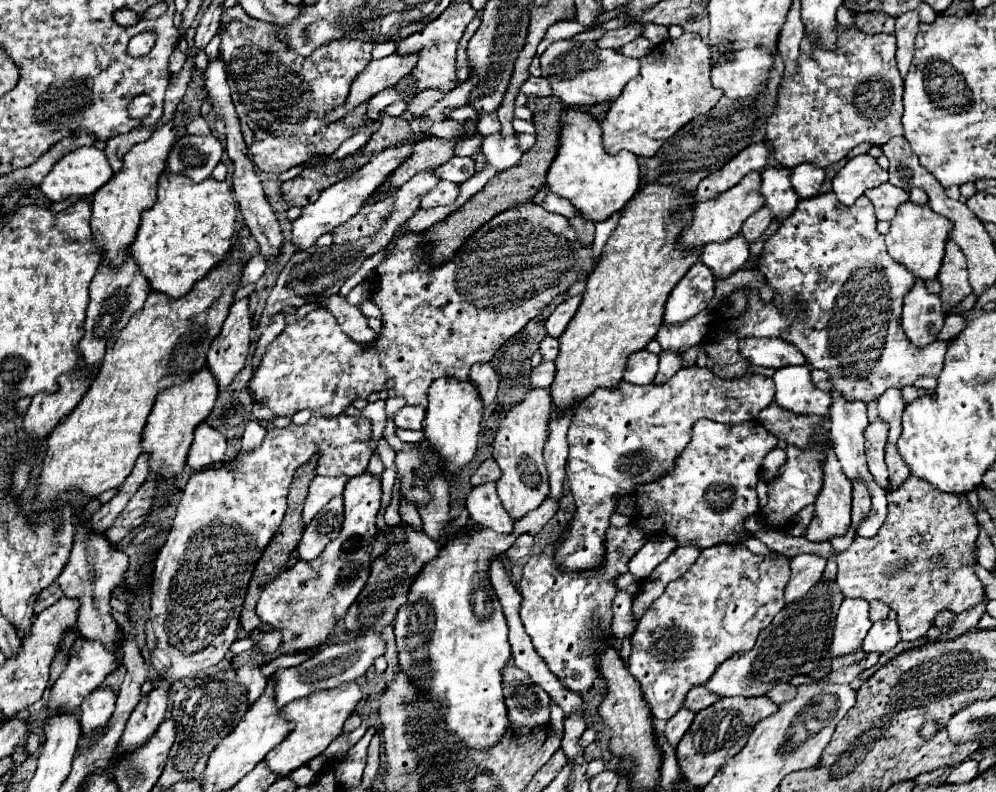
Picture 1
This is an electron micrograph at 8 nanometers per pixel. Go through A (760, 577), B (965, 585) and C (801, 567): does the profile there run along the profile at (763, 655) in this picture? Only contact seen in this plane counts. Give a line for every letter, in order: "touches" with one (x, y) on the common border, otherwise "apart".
A: touches (747, 650)
B: touches (839, 588)
C: touches (806, 593)

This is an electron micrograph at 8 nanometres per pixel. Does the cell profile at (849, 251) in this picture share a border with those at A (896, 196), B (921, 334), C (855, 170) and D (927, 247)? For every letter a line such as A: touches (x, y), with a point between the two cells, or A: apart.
A: touches (873, 206)
B: touches (902, 326)
C: touches (845, 204)
D: touches (897, 261)

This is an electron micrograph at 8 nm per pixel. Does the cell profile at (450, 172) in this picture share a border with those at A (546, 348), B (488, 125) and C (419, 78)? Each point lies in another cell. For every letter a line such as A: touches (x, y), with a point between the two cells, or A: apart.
A: apart
B: apart
C: apart

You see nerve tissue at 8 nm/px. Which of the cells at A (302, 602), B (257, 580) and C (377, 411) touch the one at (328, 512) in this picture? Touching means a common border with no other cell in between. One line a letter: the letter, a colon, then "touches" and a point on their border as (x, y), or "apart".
A: touches (332, 539)
B: touches (299, 540)
C: apart

